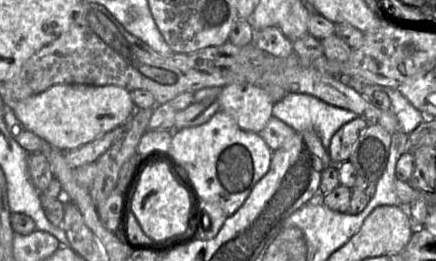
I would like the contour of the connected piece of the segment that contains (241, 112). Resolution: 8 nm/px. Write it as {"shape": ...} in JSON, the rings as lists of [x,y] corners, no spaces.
{"shape":[[[248,83],[231,84],[223,87],[216,100],[220,110],[230,115],[244,131],[259,133],[266,127],[272,117],[274,102],[268,93]]]}

